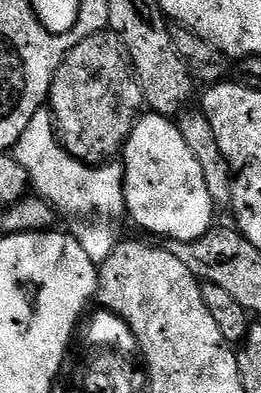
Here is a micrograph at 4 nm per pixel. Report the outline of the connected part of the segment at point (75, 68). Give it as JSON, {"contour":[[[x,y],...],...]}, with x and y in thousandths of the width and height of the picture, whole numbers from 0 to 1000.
{"contour":[[[383,74],[364,84],[337,84],[326,99],[299,102],[280,120],[272,112],[215,170],[176,262],[199,285],[199,310],[215,318],[230,361],[272,394],[326,410],[414,410],[456,397],[556,270],[506,148],[456,89],[414,74]]]}

